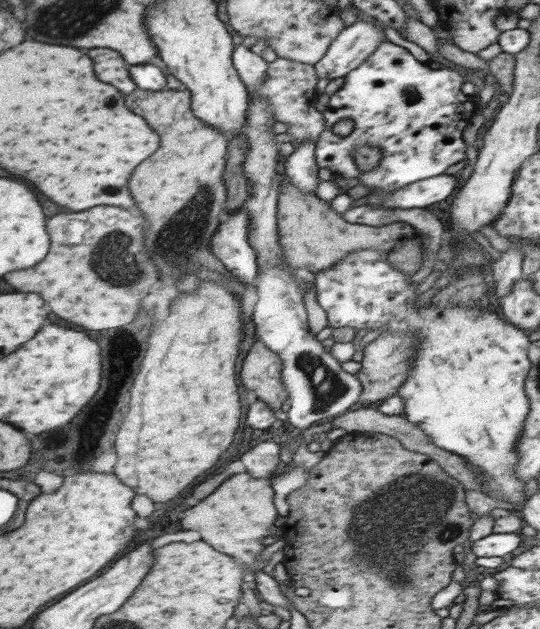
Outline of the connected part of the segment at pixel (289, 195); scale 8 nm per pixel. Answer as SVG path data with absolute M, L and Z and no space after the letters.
M287 174L283 175L278 197L277 230L278 243L285 249L287 265L295 268L299 275L308 273L314 276L341 263L355 251L377 250L389 254L399 238L413 234L413 226L398 220L381 227L349 223L331 208L330 201L319 199L315 193L301 193L291 185Z

